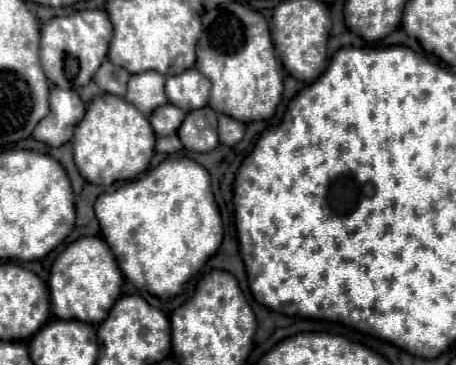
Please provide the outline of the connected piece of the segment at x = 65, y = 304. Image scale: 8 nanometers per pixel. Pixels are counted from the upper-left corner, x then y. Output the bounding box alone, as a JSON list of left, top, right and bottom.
[49,237,123,325]

